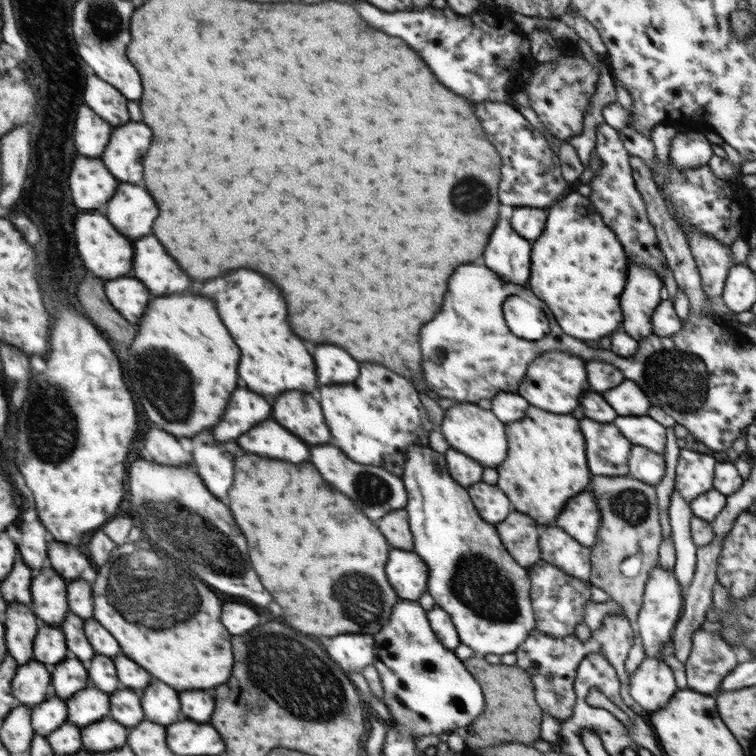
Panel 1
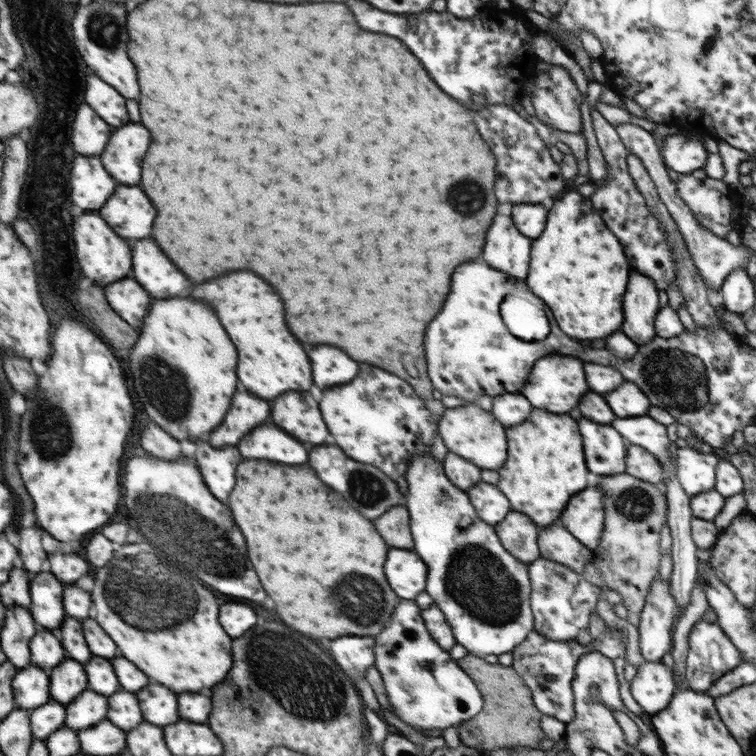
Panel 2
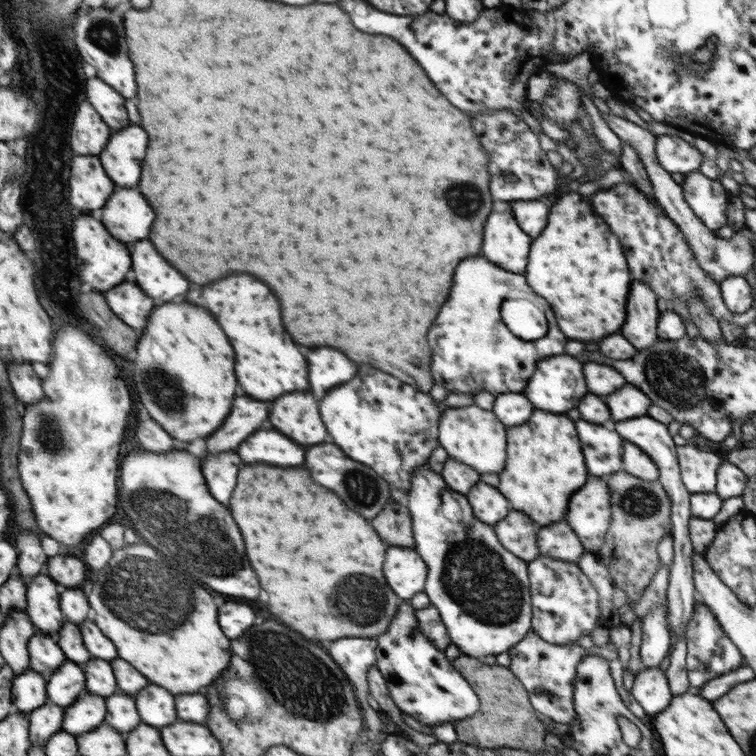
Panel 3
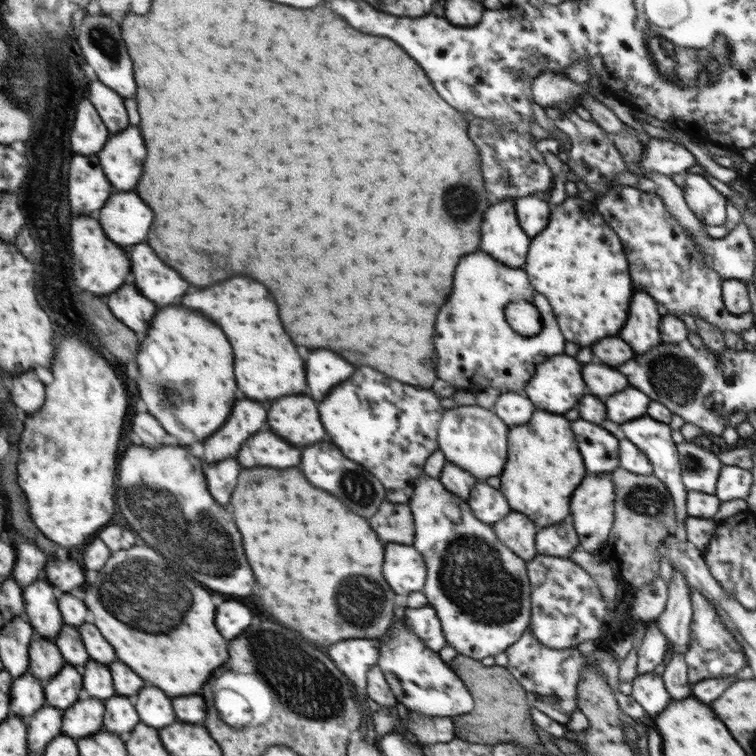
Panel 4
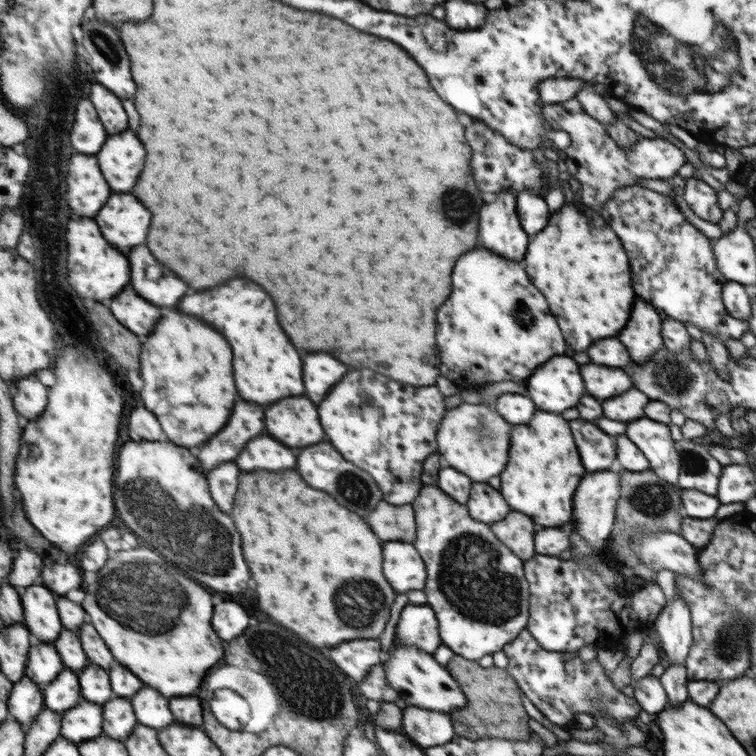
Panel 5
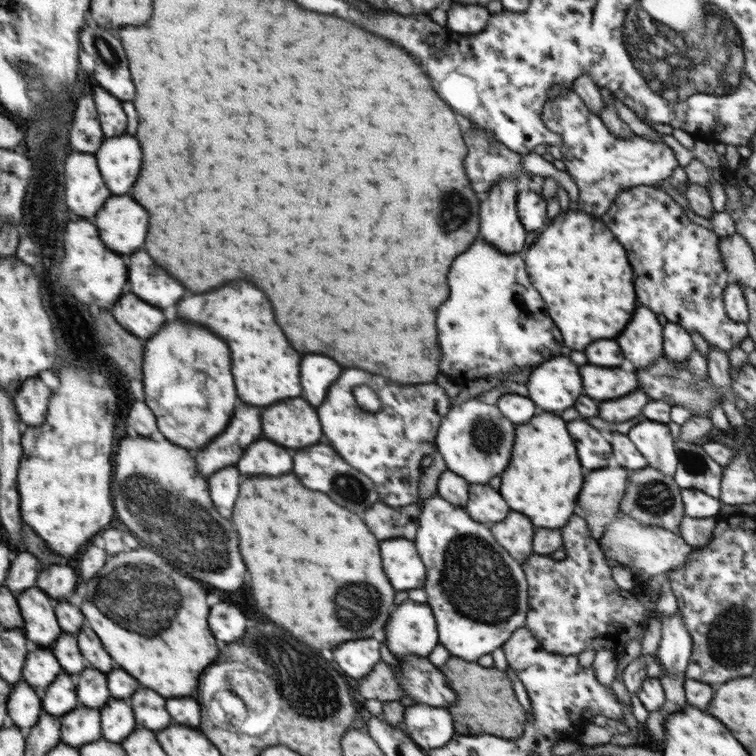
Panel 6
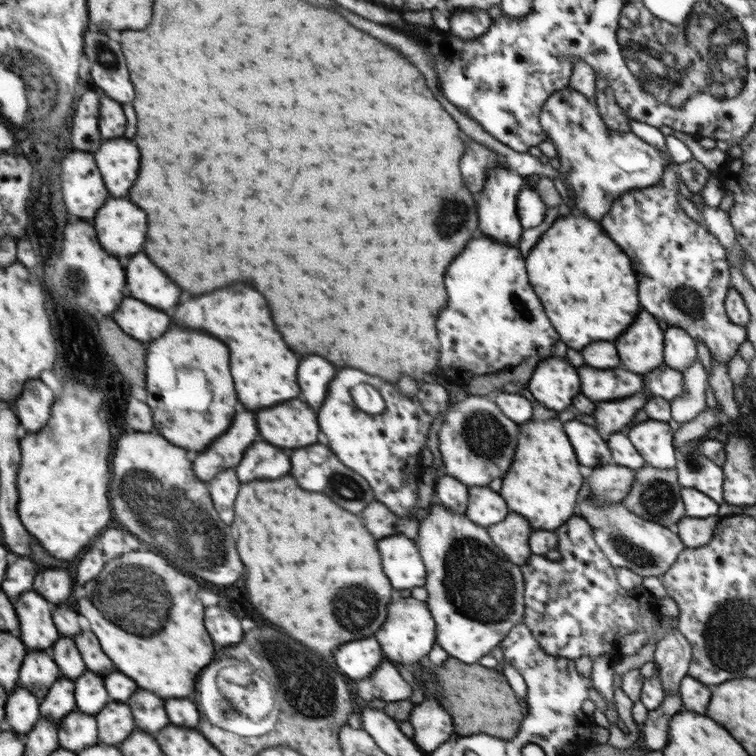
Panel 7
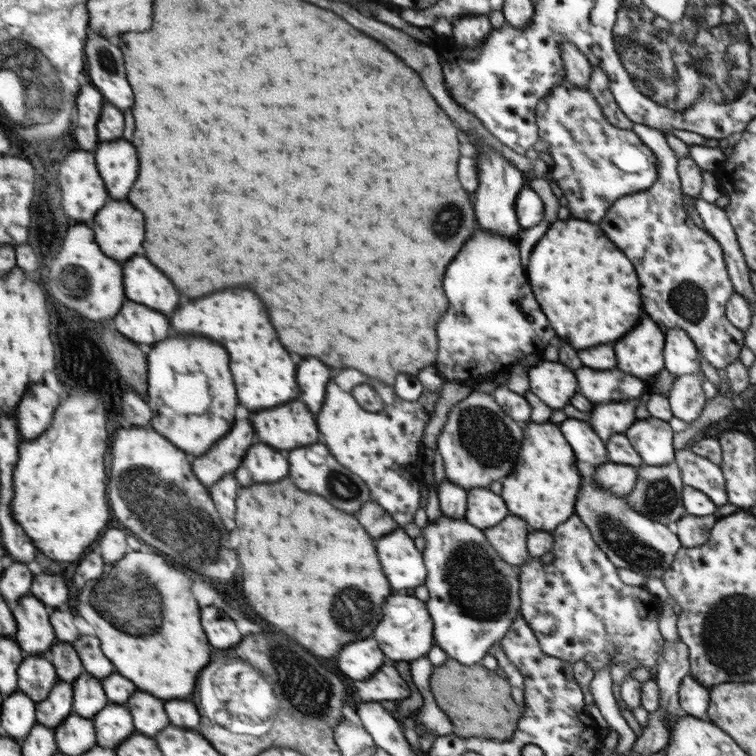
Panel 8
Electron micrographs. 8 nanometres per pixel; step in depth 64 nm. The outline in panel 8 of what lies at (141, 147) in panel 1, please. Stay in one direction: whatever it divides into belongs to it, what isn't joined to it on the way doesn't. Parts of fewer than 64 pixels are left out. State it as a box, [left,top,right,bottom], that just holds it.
[98,140,140,200]

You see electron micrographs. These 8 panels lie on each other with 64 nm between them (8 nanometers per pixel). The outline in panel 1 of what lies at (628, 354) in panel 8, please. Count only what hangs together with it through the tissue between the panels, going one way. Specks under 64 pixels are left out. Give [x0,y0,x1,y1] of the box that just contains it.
[624,266,660,340]

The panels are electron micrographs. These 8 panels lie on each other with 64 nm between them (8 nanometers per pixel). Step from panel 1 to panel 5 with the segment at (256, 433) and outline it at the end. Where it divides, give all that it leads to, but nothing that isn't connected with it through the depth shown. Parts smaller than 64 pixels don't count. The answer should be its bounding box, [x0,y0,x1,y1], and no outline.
[236,436,296,472]

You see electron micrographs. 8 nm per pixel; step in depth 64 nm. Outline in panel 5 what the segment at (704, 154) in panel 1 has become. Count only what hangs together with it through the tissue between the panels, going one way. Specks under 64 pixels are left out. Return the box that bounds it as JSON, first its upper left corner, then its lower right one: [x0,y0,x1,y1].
[542,96,689,211]

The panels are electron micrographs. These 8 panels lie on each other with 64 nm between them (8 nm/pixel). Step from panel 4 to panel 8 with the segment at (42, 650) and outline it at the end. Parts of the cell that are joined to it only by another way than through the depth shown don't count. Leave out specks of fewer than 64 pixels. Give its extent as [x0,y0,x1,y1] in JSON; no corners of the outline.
[19,656,60,703]

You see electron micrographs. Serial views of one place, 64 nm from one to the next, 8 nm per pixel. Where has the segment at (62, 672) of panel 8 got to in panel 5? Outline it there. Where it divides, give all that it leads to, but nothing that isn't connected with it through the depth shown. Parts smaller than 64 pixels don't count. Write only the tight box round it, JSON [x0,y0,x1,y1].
[54,628,91,673]

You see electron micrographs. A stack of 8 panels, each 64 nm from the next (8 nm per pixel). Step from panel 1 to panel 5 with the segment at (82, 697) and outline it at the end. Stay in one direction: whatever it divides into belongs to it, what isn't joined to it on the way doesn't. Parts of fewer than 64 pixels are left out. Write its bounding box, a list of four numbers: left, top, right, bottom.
[63,700,105,746]

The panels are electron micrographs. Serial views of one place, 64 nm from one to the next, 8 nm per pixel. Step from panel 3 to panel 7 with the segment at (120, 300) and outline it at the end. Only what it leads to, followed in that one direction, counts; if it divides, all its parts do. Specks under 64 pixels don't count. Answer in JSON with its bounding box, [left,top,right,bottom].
[113,298,170,342]

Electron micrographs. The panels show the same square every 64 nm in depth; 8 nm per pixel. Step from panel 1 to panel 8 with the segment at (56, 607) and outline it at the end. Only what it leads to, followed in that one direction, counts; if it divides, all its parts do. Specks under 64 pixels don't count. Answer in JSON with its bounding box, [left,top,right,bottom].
[10,593,60,656]

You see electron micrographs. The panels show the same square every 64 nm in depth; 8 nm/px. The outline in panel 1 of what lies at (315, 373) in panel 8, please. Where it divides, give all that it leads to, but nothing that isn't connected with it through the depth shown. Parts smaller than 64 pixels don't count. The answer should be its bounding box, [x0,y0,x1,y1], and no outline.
[312,346,360,384]

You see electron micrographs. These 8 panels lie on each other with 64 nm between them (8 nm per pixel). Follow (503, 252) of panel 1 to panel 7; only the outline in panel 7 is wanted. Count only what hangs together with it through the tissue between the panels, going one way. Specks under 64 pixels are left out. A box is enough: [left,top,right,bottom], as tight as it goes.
[476,166,522,246]

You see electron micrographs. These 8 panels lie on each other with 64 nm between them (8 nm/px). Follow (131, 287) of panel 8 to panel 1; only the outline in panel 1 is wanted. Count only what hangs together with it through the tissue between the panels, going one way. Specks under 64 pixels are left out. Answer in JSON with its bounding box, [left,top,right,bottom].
[136,236,190,294]

